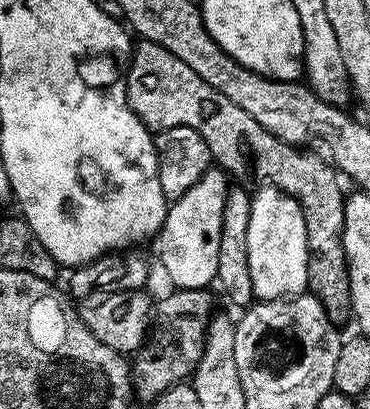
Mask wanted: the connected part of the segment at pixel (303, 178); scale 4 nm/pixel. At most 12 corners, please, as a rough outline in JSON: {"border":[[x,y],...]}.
{"border":[[144,39],[125,74],[154,134],[187,126],[212,163],[245,172],[303,210],[308,291],[348,321],[337,169],[285,144],[187,63]]}

